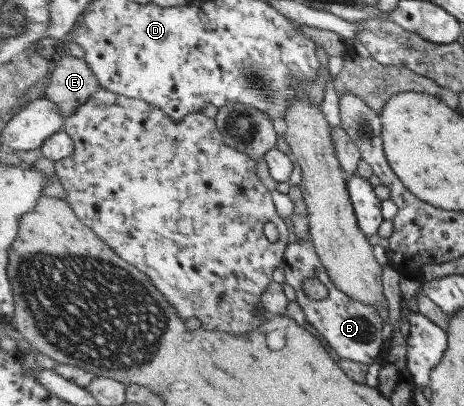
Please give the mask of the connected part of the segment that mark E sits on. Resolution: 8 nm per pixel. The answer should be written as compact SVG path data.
M66 56L52 71L54 76L46 90L46 99L54 102L65 118L72 116L90 97L103 89L85 58Z

